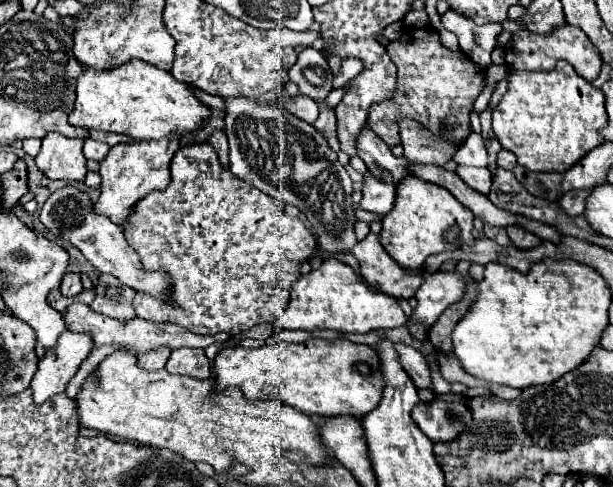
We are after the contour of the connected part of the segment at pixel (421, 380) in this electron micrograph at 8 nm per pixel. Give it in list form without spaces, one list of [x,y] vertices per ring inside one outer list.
[[[396,344],[396,350],[398,350],[398,356],[400,356],[400,364],[408,372],[408,376],[414,380],[416,388],[434,390],[430,368],[428,368],[424,356],[418,350],[414,350],[412,346],[406,346],[406,344]]]

